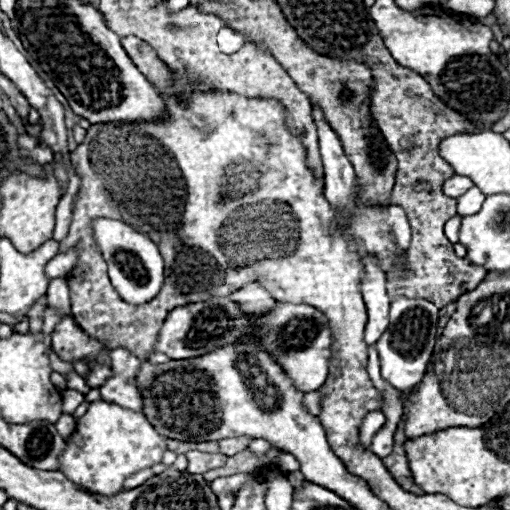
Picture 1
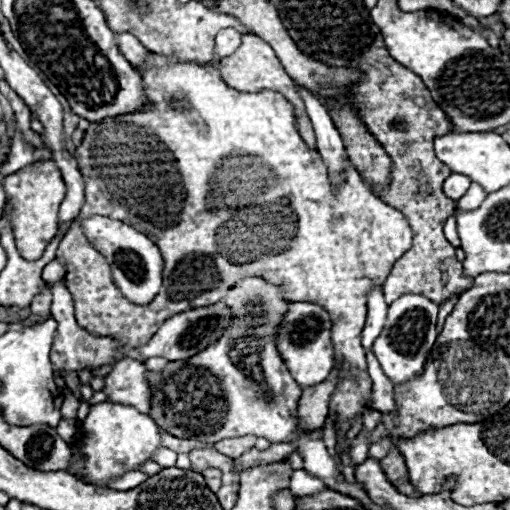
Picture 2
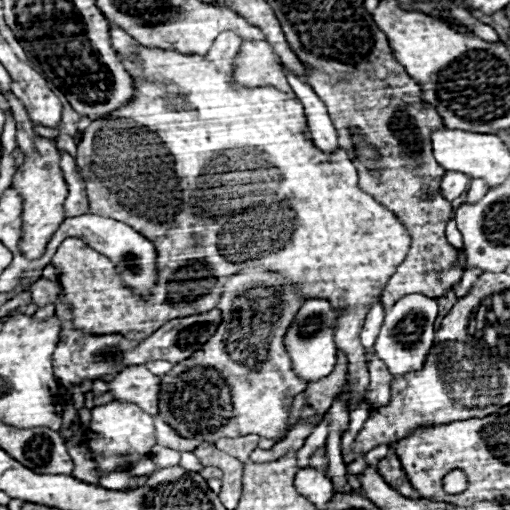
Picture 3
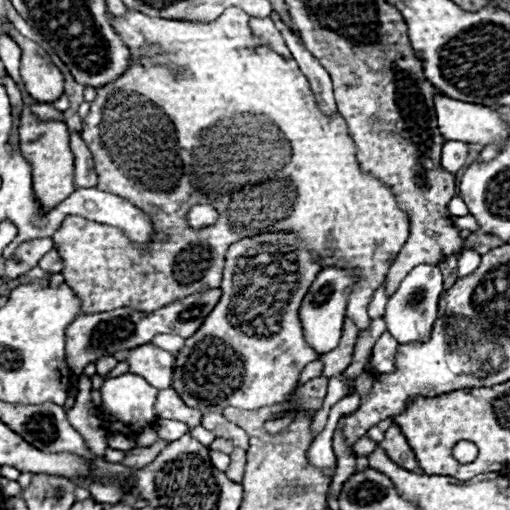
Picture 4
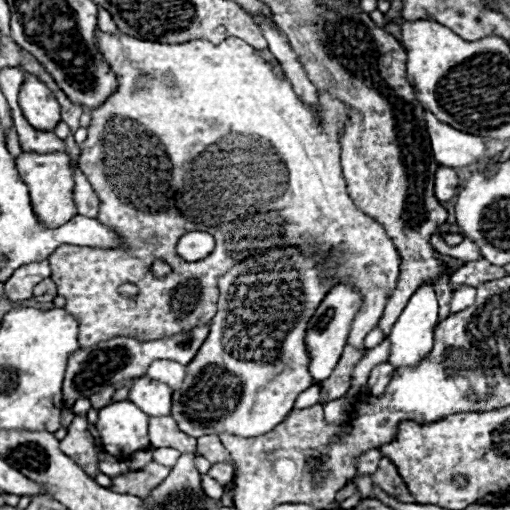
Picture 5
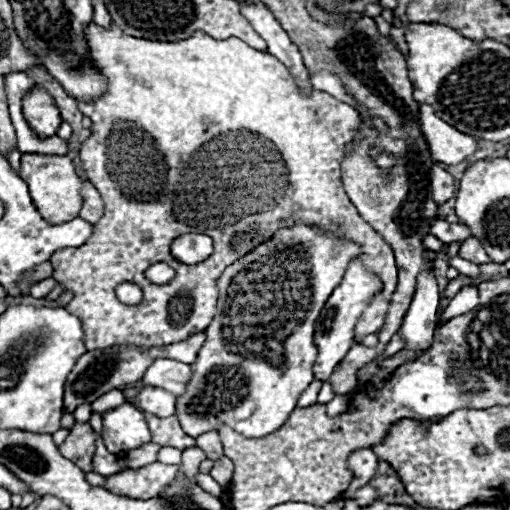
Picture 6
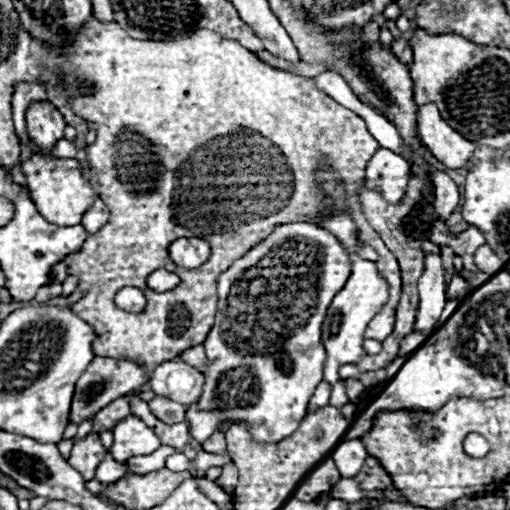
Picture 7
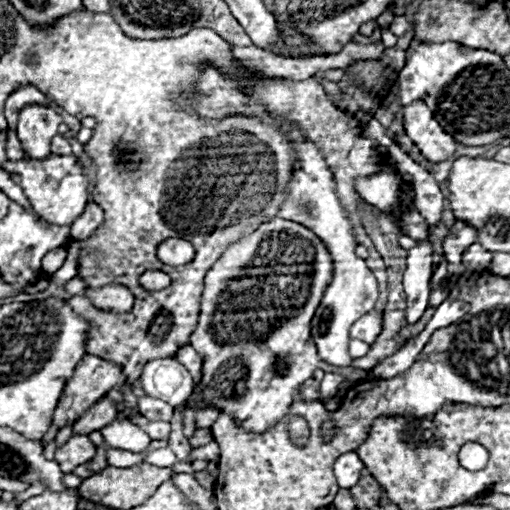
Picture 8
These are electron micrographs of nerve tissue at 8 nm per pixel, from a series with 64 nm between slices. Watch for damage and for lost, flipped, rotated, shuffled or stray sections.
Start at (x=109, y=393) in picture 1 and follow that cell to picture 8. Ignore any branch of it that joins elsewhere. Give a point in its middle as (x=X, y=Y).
(x=154, y=410)

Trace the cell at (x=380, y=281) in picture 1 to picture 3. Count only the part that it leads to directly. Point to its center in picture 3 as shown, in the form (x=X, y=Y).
(x=370, y=332)

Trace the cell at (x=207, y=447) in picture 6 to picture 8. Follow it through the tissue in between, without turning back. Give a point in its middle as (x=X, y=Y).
(x=203, y=436)

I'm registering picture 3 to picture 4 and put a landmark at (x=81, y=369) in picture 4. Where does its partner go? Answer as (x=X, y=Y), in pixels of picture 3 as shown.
(x=75, y=395)

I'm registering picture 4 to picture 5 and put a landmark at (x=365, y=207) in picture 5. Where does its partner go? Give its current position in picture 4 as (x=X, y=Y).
(x=370, y=179)

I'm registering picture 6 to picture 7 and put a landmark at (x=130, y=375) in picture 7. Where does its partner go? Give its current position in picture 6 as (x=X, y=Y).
(x=125, y=371)

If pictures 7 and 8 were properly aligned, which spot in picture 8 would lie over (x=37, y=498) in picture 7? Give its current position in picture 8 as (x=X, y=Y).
(x=20, y=490)

